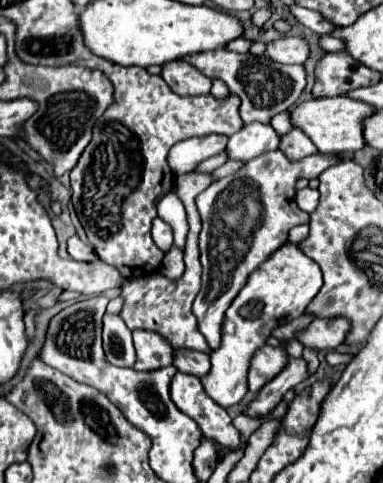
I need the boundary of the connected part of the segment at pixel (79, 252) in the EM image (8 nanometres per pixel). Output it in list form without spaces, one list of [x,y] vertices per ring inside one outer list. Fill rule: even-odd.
[[[71,238],[69,240],[69,254],[71,254],[73,260],[79,260],[79,262],[91,262],[91,260],[95,260],[93,248],[83,244],[79,238]]]

